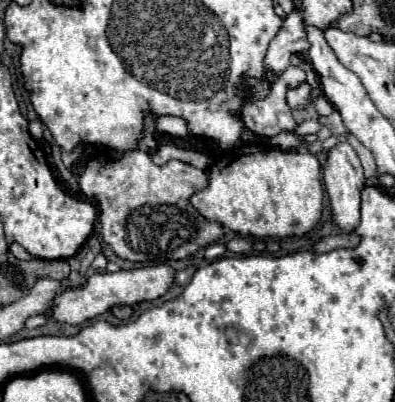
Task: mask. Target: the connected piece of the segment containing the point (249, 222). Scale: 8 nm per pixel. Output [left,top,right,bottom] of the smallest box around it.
[191,144,323,237]

